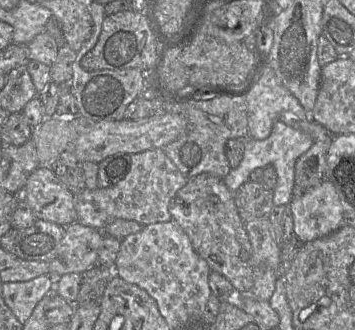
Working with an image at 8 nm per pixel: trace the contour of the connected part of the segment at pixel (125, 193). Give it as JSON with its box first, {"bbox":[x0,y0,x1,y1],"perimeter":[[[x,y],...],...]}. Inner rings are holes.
{"bbox":[74,148,188,230],"perimeter":[[[161,148],[132,154],[129,172],[115,185],[93,190],[84,188],[74,195],[77,221],[98,230],[104,230],[108,223],[116,219],[132,220],[144,226],[171,221],[169,203],[187,181],[188,178],[178,170]]]}

